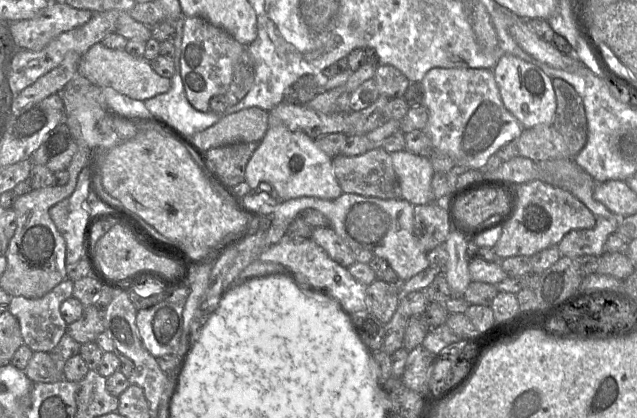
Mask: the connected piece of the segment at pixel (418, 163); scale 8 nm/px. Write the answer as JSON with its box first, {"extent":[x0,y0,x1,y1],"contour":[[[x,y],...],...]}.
{"extent":[390,150,435,206],"contour":[[[407,150],[393,152],[390,155],[399,177],[402,198],[414,206],[435,202],[431,187],[435,172],[430,159]]]}

